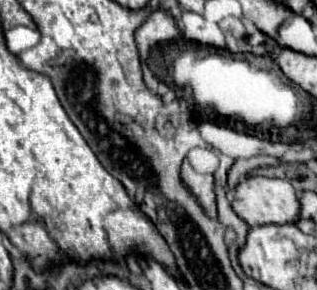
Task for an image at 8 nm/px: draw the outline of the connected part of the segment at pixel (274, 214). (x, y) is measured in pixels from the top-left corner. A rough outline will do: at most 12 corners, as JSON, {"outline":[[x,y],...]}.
{"outline":[[249,177],[233,209],[249,227],[299,221],[291,181]]}

